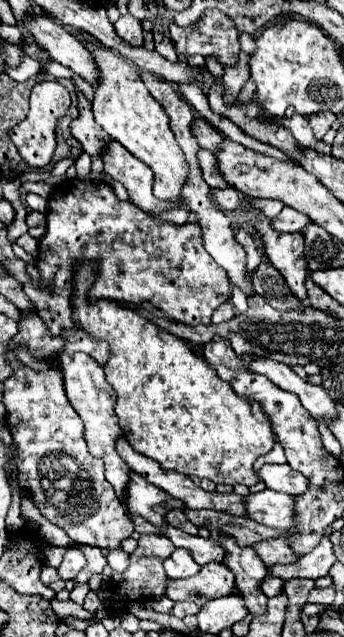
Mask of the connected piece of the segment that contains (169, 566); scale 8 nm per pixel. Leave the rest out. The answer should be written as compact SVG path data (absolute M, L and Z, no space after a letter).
M175 549L167 559L165 559L165 573L171 579L179 579L179 577L193 577L199 573L201 565L197 565L197 561L193 559L193 555L187 549Z

